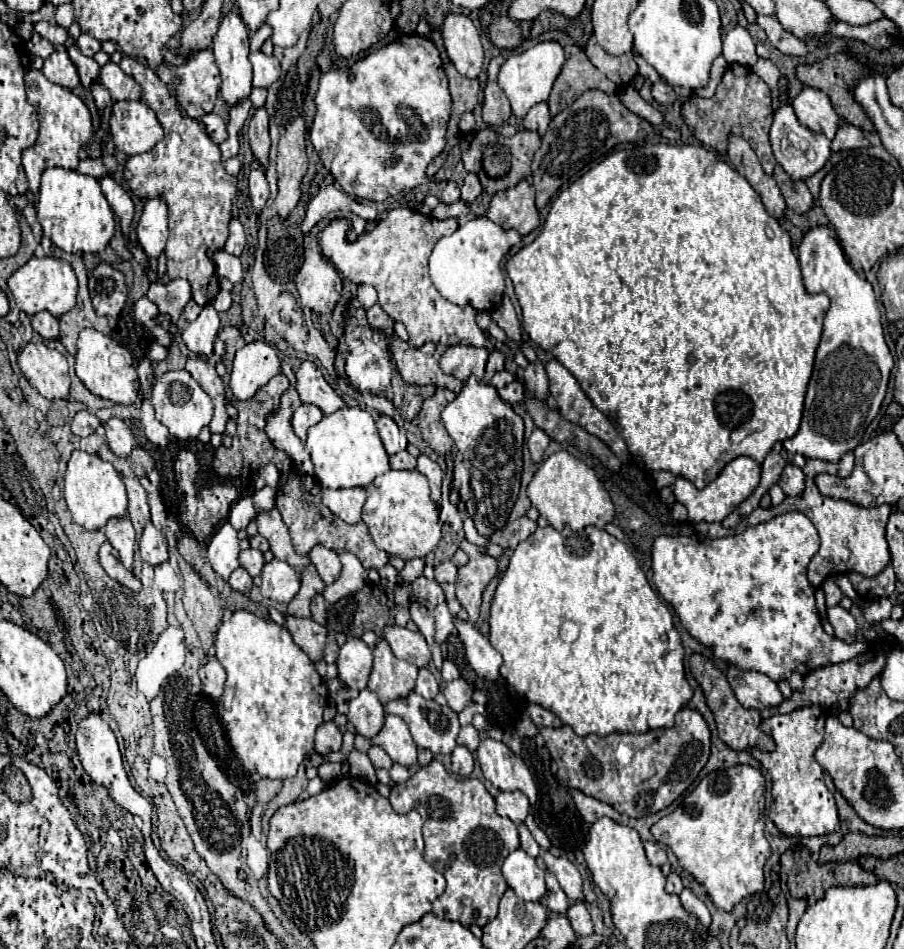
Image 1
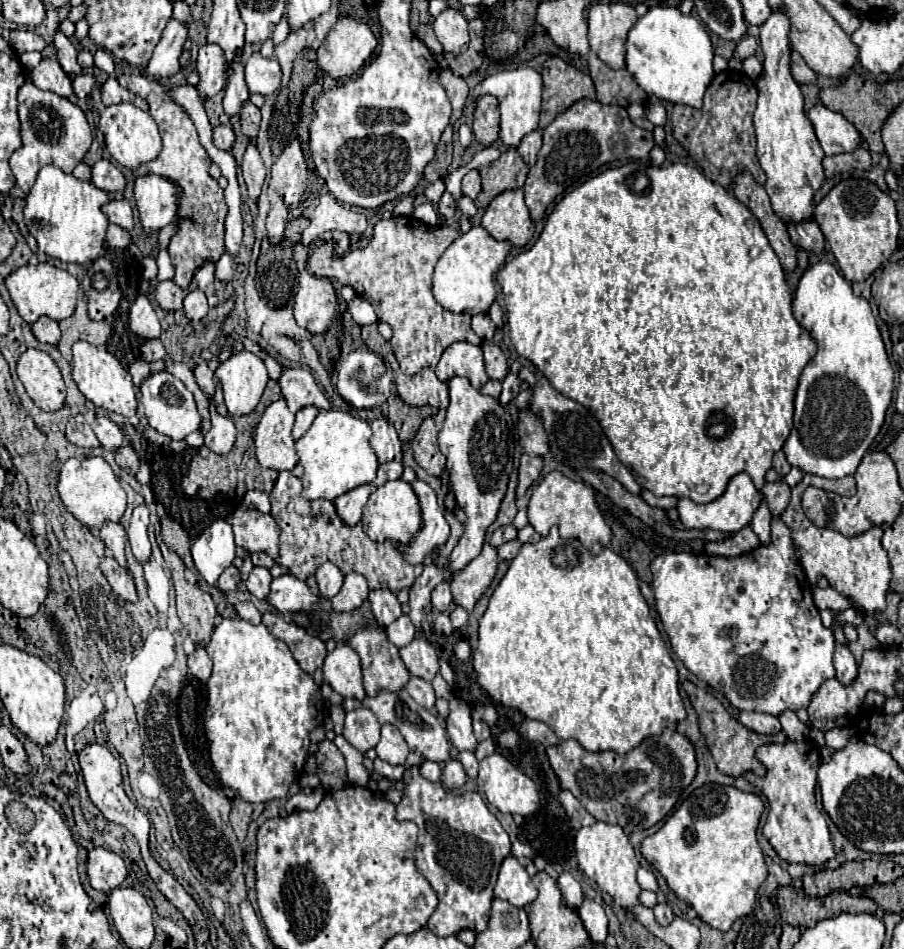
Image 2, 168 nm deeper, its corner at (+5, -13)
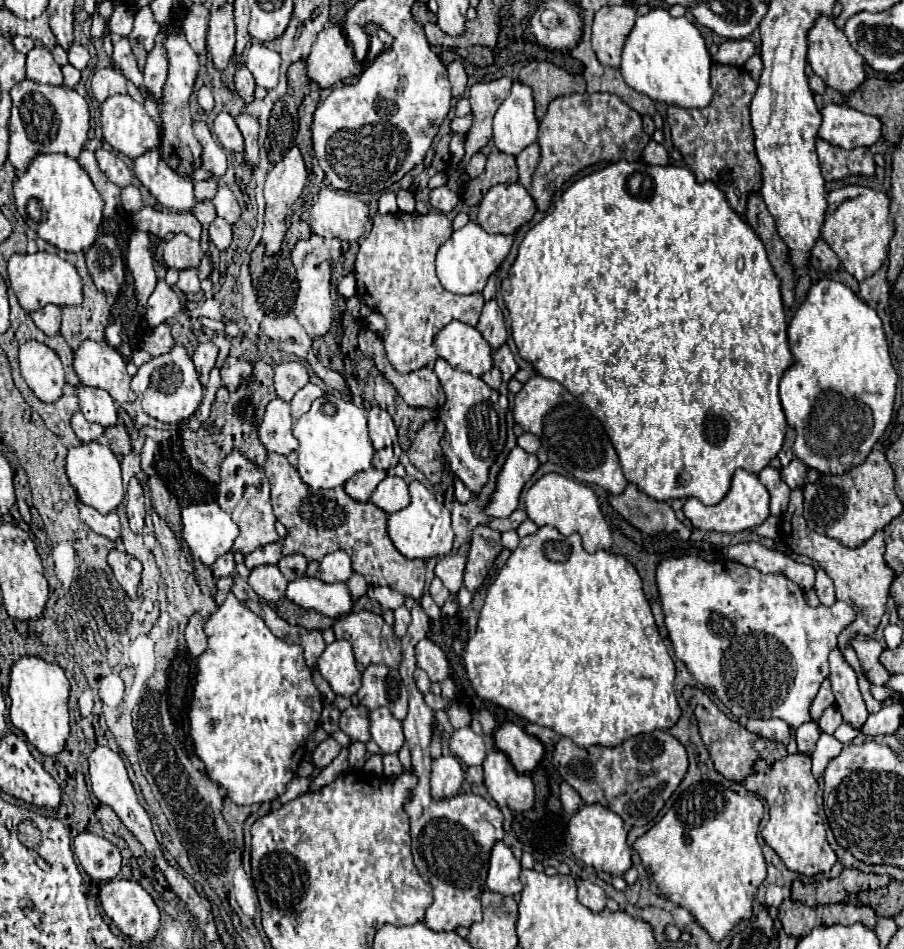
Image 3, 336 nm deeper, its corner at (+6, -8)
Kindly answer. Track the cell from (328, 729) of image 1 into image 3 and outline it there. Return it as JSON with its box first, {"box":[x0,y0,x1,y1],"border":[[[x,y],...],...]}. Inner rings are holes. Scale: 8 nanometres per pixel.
{"box":[313,737,341,769],"border":[[[327,737],[323,743],[317,745],[317,749],[313,751],[313,763],[317,765],[317,769],[323,769],[327,767],[335,757],[337,753],[341,751],[341,745],[333,739],[333,737]]]}

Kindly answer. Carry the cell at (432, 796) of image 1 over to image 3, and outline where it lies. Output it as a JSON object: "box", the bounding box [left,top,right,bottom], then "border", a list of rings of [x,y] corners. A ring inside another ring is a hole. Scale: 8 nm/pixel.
{"box":[399,605,503,931],"border":[[[417,605],[413,611],[413,621],[407,629],[407,635],[401,639],[401,665],[399,673],[405,687],[409,689],[409,713],[403,719],[405,739],[411,747],[413,771],[419,777],[417,787],[413,789],[413,799],[405,805],[405,811],[411,819],[411,839],[413,839],[413,859],[421,877],[433,887],[435,901],[425,913],[425,925],[433,931],[455,931],[459,925],[471,927],[475,921],[481,921],[481,891],[485,887],[485,877],[489,869],[489,849],[503,839],[503,813],[497,805],[487,803],[479,795],[457,795],[451,799],[435,801],[429,793],[431,777],[431,721],[433,711],[425,705],[421,691],[415,687],[415,645],[425,637],[429,627],[429,617]]]}

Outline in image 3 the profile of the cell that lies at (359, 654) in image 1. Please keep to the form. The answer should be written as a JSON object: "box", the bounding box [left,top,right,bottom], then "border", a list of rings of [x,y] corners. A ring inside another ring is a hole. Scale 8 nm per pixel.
{"box":[317,641,361,697],"border":[[[333,641],[317,661],[317,669],[337,695],[351,697],[361,687],[361,673],[355,665],[349,641]]]}

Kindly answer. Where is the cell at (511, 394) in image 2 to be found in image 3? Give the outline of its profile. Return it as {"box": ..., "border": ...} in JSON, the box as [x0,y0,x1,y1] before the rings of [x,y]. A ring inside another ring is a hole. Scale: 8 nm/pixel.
{"box":[493,343,517,383],"border":[[[507,343],[501,345],[499,349],[495,349],[495,353],[493,353],[493,365],[501,371],[505,383],[517,373],[517,363],[515,363],[513,353],[511,353],[511,349],[507,347]]]}

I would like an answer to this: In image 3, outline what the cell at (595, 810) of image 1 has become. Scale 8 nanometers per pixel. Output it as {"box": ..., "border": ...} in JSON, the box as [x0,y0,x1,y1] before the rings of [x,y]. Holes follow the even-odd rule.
{"box":[561,781,583,815],"border":[[[565,781],[561,783],[561,803],[563,803],[565,813],[569,813],[569,815],[573,815],[583,805],[579,793],[571,785],[567,785]]]}

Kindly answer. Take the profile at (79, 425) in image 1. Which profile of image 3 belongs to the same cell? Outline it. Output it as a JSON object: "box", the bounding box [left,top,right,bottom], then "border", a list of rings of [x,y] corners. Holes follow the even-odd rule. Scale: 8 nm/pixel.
{"box":[71,413,103,443],"border":[[[77,413],[73,415],[73,421],[71,421],[71,427],[73,431],[77,433],[77,437],[83,441],[83,443],[89,443],[89,441],[95,441],[103,435],[103,427],[99,423],[91,423],[83,417],[83,413]]]}

